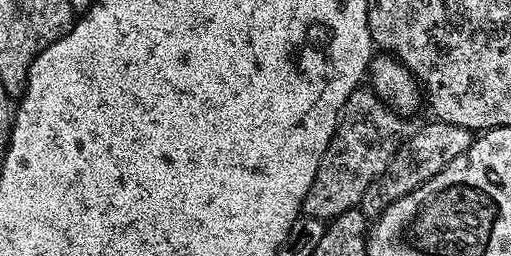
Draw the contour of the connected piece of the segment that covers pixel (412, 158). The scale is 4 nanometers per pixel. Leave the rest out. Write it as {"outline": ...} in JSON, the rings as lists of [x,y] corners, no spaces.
{"outline":[[[437,119],[431,122],[431,125],[426,125],[415,133],[413,130],[407,136],[384,175],[377,177],[368,187],[368,191],[364,191],[360,208],[367,219],[377,219],[389,205],[396,203],[396,199],[404,199],[404,195],[416,191],[424,183],[428,183],[428,179],[440,175],[440,171],[444,171],[444,167],[448,167],[448,163],[452,163],[456,155],[468,151],[468,147],[474,141],[475,134],[469,129]]]}

